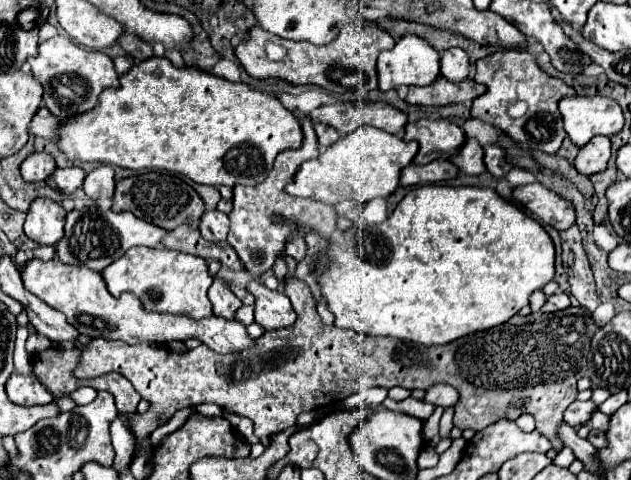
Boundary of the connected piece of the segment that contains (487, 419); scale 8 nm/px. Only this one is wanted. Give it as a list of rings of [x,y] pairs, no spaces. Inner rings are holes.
[[[288,277],[284,283],[284,293],[290,297],[294,311],[298,315],[296,323],[288,329],[278,329],[262,335],[262,351],[244,351],[244,353],[214,353],[206,345],[198,345],[196,349],[188,353],[174,353],[170,349],[150,347],[146,343],[138,345],[126,345],[124,341],[106,341],[106,339],[92,339],[86,343],[80,351],[80,363],[74,369],[74,377],[78,379],[94,379],[100,375],[106,375],[110,371],[116,371],[120,375],[126,375],[128,381],[134,385],[134,389],[144,397],[150,407],[146,413],[138,414],[132,419],[130,433],[136,441],[144,441],[150,437],[150,433],[156,429],[156,419],[166,421],[170,419],[178,409],[184,407],[196,407],[198,403],[216,403],[222,409],[238,415],[246,415],[254,421],[254,433],[256,437],[270,437],[286,427],[292,427],[296,423],[296,417],[304,411],[312,411],[318,407],[326,407],[333,401],[341,401],[360,388],[366,387],[404,387],[404,389],[428,389],[436,383],[448,383],[460,393],[460,401],[456,403],[454,413],[454,425],[460,429],[474,429],[482,431],[486,425],[492,425],[494,421],[508,417],[510,421],[516,421],[520,415],[530,413],[536,421],[536,429],[550,437],[552,449],[558,453],[564,445],[558,441],[558,425],[562,423],[564,409],[576,399],[578,389],[576,383],[586,375],[586,355],[590,349],[590,339],[596,333],[596,325],[592,317],[580,309],[580,307],[568,307],[558,313],[530,313],[526,317],[514,315],[506,323],[492,327],[488,331],[480,331],[474,335],[460,337],[458,341],[440,345],[440,347],[422,347],[412,341],[400,341],[394,337],[360,337],[358,333],[350,329],[338,329],[328,327],[320,321],[316,313],[316,303],[312,299],[310,289],[294,279]],[[470,385],[472,385],[472,397],[484,397],[486,401],[472,403],[472,411],[468,407],[470,399]]]

